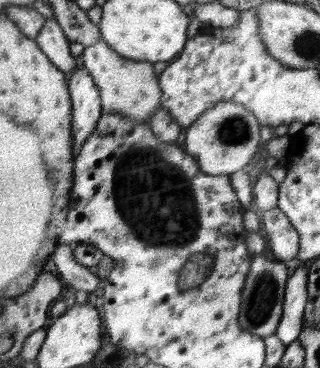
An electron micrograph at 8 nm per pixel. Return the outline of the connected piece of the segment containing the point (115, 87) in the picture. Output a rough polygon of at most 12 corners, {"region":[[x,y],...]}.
{"region":[[102,38],[79,61],[104,113],[146,124],[162,107],[153,63]]}

